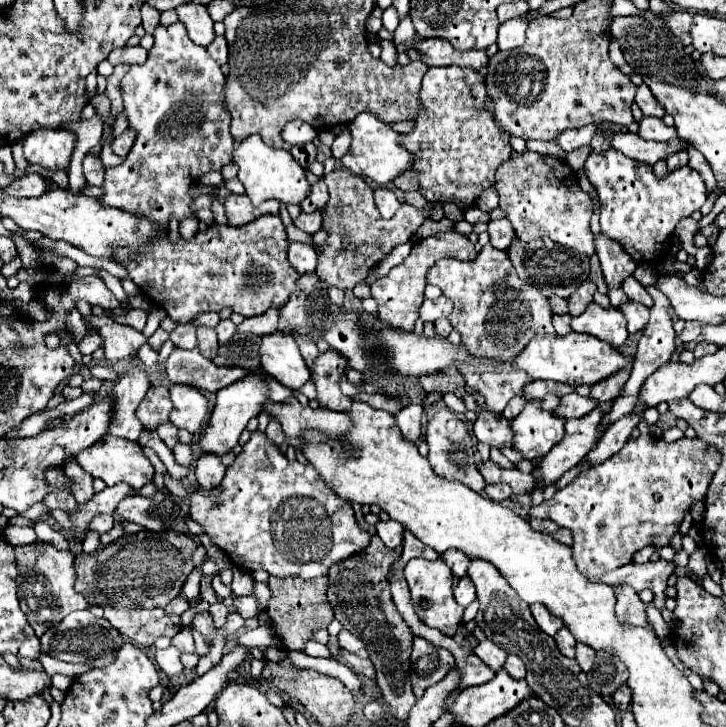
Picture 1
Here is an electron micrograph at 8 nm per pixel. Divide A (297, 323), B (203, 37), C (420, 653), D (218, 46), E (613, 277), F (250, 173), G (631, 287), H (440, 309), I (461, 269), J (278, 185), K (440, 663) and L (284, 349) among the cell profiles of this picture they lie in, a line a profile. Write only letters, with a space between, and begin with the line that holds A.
A
B
C K
D
E
F J
G
H
I
L

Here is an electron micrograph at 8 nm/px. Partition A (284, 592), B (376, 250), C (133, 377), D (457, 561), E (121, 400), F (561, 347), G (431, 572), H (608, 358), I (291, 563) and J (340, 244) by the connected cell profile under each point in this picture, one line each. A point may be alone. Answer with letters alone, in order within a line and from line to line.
A
B J
C E
D
F H
G
I

